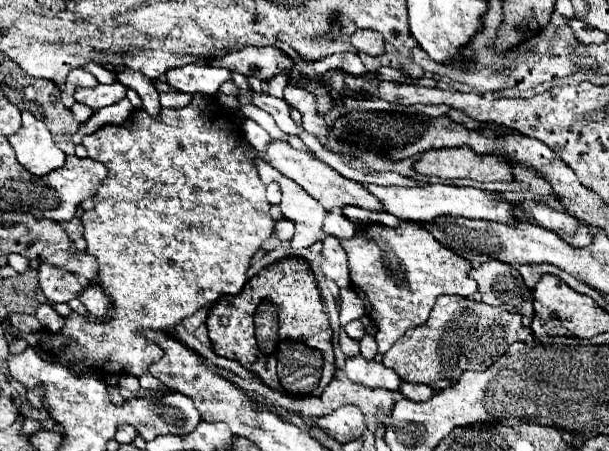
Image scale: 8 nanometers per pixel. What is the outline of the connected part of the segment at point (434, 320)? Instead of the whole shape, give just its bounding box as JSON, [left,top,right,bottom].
[382,295,520,391]

